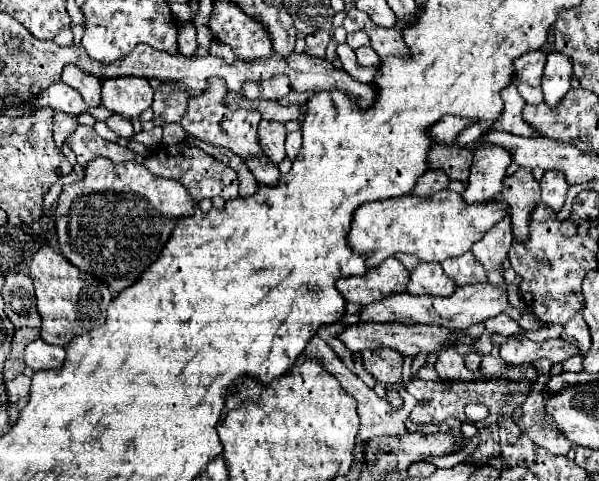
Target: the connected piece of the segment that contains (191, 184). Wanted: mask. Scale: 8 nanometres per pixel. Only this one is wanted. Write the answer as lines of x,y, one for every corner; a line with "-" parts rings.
188,143
164,145
162,149
158,145
156,149
152,149
152,155
146,159
144,167
152,175
180,181
188,189
188,193
192,195
194,201
200,201
204,197
208,197
208,199
222,197
224,201
238,197
238,179
236,179
236,173
228,165
222,165
220,161
216,161
214,157
210,157
208,153
204,153
202,149
190,147

